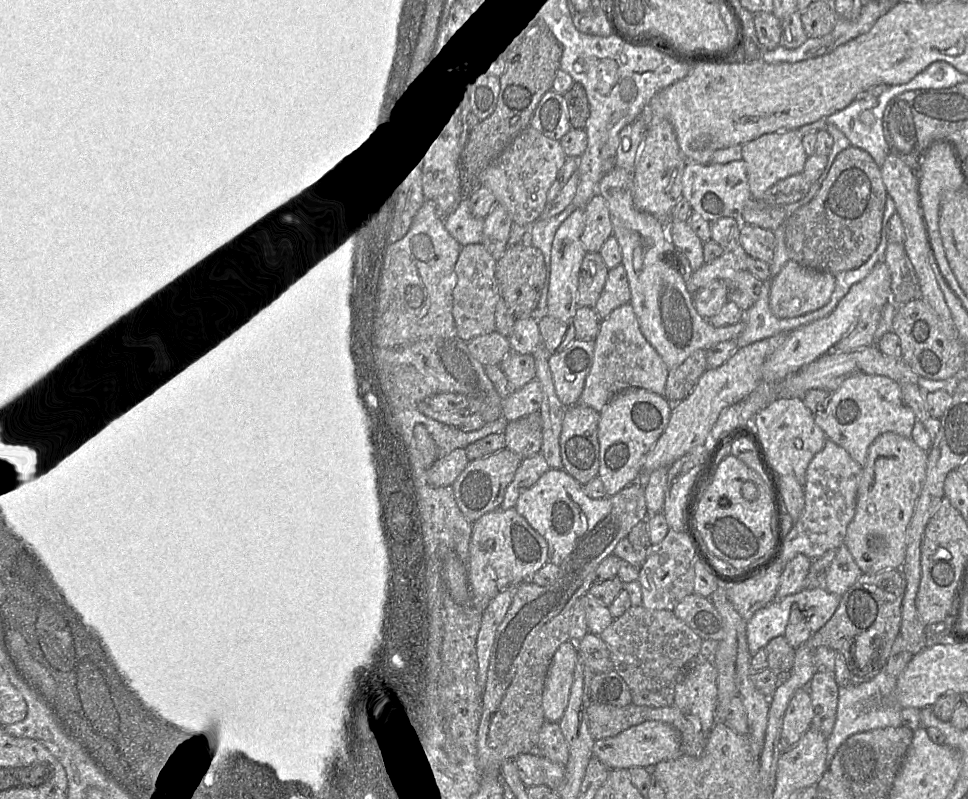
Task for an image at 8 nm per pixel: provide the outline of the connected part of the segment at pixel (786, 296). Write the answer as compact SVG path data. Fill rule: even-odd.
M788 260L772 280L769 295L770 309L776 317L783 319L813 312L828 303L835 289L835 283L834 275L829 272L814 270Z

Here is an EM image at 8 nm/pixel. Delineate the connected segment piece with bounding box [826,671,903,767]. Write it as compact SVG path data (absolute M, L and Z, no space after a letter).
M880 671L873 679L861 684L850 684L838 688L836 721L832 733L827 738L827 767L838 748L850 736L879 728L902 725L902 707L893 700L897 678Z

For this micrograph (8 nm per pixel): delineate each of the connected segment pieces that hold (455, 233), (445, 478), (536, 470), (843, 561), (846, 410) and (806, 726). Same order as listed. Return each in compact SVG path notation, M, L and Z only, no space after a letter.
M462 197L454 211L444 217L444 225L450 235L465 246L482 241L483 220L471 212L468 197Z
M463 446L454 448L430 467L427 480L432 486L451 486L468 461Z
M541 452L523 457L504 491L499 508L515 507L519 494L531 486L549 468Z
M842 544L836 549L835 557L829 567L823 587L836 595L842 596L862 575L852 554Z
M856 374L847 378L831 393L826 408L817 412L814 420L828 440L844 448L863 468L868 448L880 434L894 432L910 438L916 417L906 403L897 381L882 375Z
M808 688L799 689L787 707L781 735L782 753L793 747L810 729L813 719L813 706Z

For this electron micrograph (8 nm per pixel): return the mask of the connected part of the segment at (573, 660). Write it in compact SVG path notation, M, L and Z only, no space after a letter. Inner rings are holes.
M563 642L551 659L542 695L546 721L559 722L568 705L574 671L579 660L576 642Z

